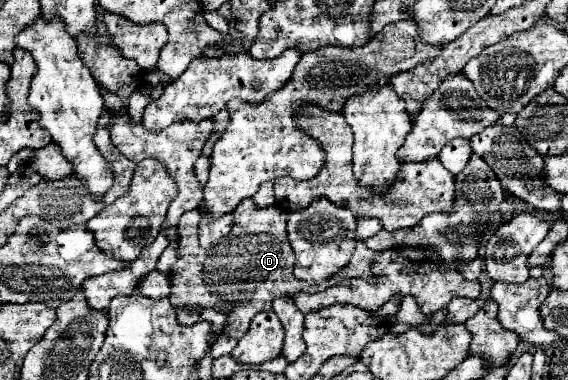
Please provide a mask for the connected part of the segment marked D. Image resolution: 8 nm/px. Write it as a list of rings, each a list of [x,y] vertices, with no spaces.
[[[251,198],[241,200],[241,204],[233,212],[233,228],[229,236],[225,236],[217,248],[201,250],[197,242],[197,208],[189,210],[181,216],[181,240],[179,240],[179,258],[171,268],[171,284],[173,292],[169,296],[175,310],[181,308],[213,308],[227,314],[225,328],[221,336],[227,338],[241,338],[251,318],[257,312],[269,312],[271,302],[279,296],[293,296],[297,292],[319,292],[327,286],[335,286],[345,278],[361,278],[361,280],[377,280],[371,272],[371,262],[379,252],[369,250],[365,242],[355,246],[353,258],[347,266],[343,266],[337,274],[323,280],[319,286],[305,284],[303,280],[293,276],[295,256],[287,240],[285,228],[287,212],[277,206],[259,208],[253,204]]]

